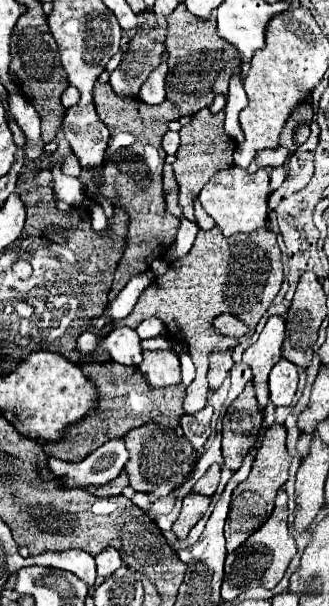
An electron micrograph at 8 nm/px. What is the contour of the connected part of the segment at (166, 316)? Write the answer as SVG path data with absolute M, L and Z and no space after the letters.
M219 227L211 231L199 231L197 239L187 253L187 257L173 261L163 277L157 277L139 297L133 311L119 321L113 321L113 327L137 327L147 317L157 317L165 323L169 339L183 343L197 367L195 381L187 387L185 411L197 413L207 403L207 365L209 353L233 349L239 341L229 339L215 331L213 319L221 313L241 315L239 303L259 303L259 319L275 299L283 281L281 251L271 229L257 229L251 233L235 233L225 237Z

